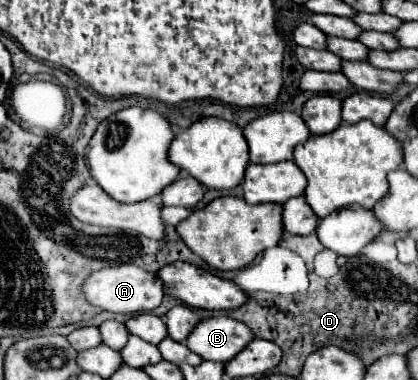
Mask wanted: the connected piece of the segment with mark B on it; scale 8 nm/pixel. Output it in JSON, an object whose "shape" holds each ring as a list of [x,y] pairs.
{"shape":[[[215,315],[215,317],[201,319],[185,339],[185,345],[201,359],[227,363],[251,339],[253,333],[247,329],[247,325],[225,315]]]}

